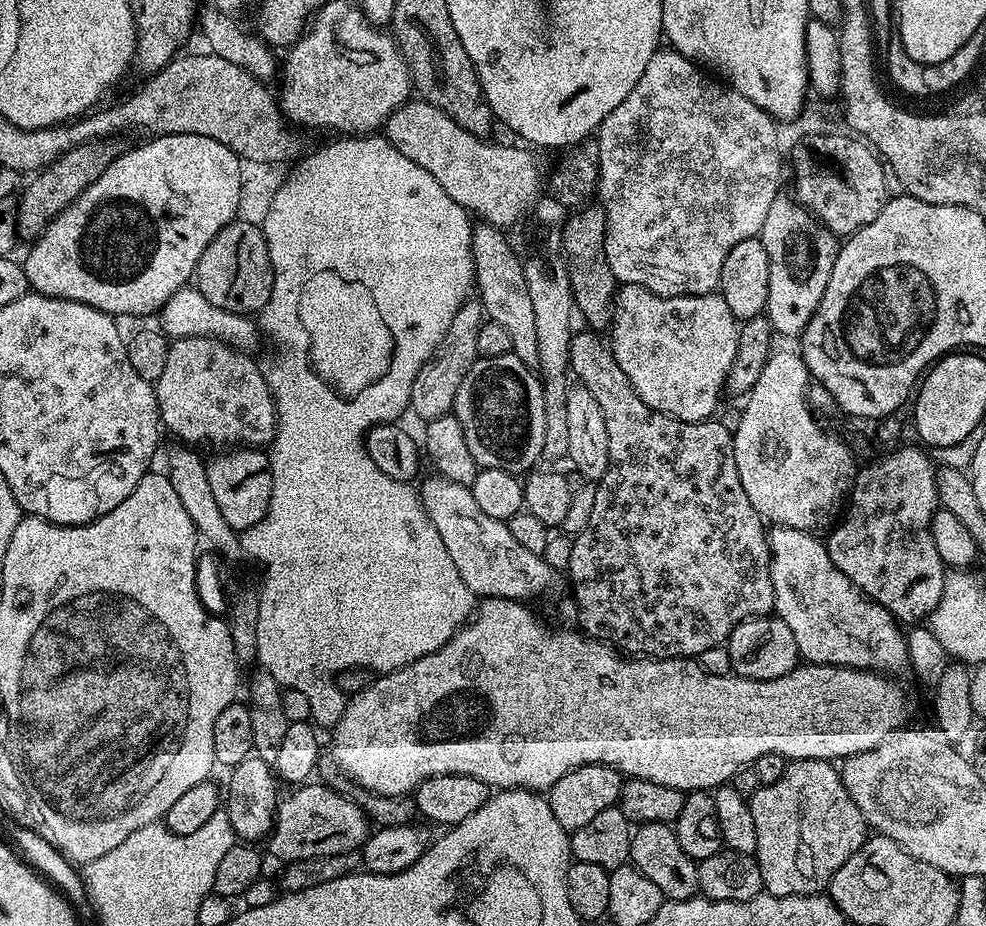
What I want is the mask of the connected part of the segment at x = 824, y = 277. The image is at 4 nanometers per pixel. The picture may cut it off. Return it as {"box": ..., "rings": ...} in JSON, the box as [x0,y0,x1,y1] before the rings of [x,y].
{"box":[758,194,838,338],"rings":[[[781,194],[766,213],[758,239],[766,246],[766,259],[770,261],[766,319],[777,337],[799,338],[818,310],[822,294],[826,294],[826,282],[830,282],[830,270],[834,270],[836,261],[838,238],[791,195]]]}

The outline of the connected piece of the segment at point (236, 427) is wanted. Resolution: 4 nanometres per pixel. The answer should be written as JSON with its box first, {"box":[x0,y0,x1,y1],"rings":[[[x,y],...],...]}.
{"box":[154,336,276,450],"rings":[[[181,336],[168,345],[162,378],[154,381],[160,422],[184,446],[209,444],[212,450],[232,450],[237,446],[264,446],[276,432],[276,401],[264,381],[261,365],[239,348],[231,348],[213,336]]]}

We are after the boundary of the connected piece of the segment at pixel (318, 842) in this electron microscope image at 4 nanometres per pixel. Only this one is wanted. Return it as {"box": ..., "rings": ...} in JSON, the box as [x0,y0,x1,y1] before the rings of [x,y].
{"box":[266,782,370,862],"rings":[[[305,782],[289,792],[292,793],[276,805],[276,818],[272,821],[272,831],[266,840],[269,850],[280,862],[363,849],[370,835],[370,821],[355,799],[343,792],[336,792],[323,782]]]}

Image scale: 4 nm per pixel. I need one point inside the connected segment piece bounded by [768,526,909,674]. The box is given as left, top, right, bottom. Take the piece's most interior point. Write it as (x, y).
(833, 623)

